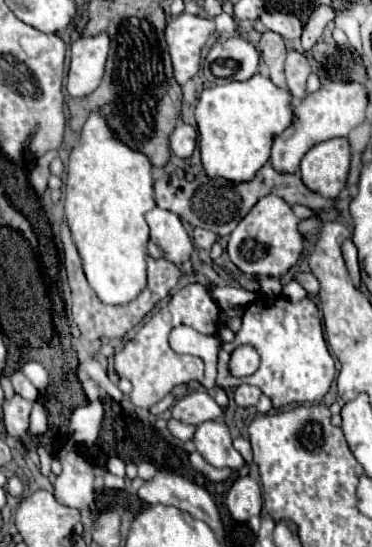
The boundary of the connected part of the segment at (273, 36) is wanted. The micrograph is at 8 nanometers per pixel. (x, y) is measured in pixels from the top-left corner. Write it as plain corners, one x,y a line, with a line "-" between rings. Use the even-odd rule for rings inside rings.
266,30
262,34
262,40
258,42
260,54
264,58
264,62
270,68
270,78
274,84
278,84
281,88
286,88
284,82
284,56
286,56
286,46
284,46
284,38
272,30

